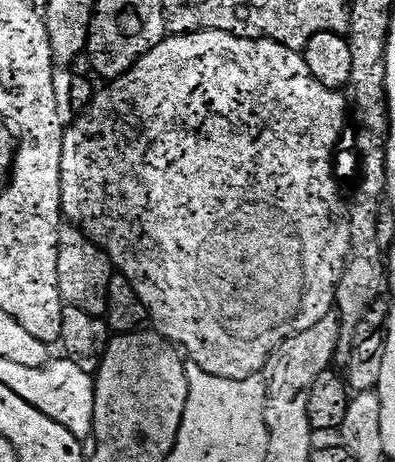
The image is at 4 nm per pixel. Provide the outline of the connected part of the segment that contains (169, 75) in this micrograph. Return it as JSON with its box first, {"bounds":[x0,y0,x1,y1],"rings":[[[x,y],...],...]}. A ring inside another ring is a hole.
{"bounds":[60,32,350,380],"rings":[[[187,32],[185,36],[169,35],[154,50],[150,50],[139,60],[124,76],[119,76],[111,81],[104,89],[100,88],[92,98],[91,104],[73,119],[72,123],[64,129],[64,141],[62,142],[62,174],[60,175],[60,207],[63,215],[68,216],[75,227],[81,228],[88,237],[95,240],[104,253],[113,262],[115,271],[127,278],[134,286],[140,303],[144,305],[147,319],[152,320],[151,327],[165,337],[172,345],[191,363],[202,366],[206,374],[214,374],[218,378],[230,378],[231,380],[245,380],[251,376],[263,373],[268,365],[270,354],[286,338],[298,334],[302,330],[310,330],[321,318],[333,315],[336,307],[336,291],[338,282],[342,278],[342,270],[346,266],[346,258],[350,250],[350,222],[346,204],[340,201],[340,188],[336,185],[336,176],[332,173],[332,151],[340,140],[340,131],[344,128],[344,116],[349,115],[350,109],[345,93],[335,88],[322,86],[314,74],[310,74],[310,66],[306,66],[303,55],[300,52],[290,50],[273,40],[251,40],[250,38],[238,38],[234,34],[225,32]]]}

